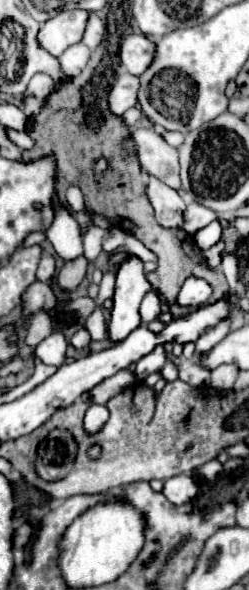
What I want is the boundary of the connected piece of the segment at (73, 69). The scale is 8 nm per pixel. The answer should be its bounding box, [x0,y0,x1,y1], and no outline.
[59,43,91,77]

